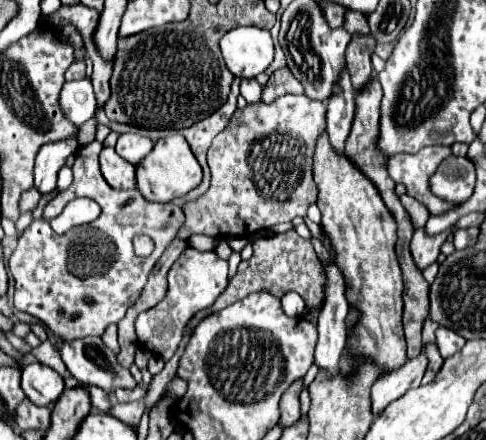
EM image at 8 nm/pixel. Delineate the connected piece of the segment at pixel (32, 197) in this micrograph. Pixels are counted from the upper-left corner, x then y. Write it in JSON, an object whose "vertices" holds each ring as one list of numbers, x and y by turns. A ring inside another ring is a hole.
{"vertices":[[31,188,31,190,23,192,23,196,21,196,21,202,19,202,21,214,23,214,23,212,29,212,29,210,33,210,33,208,37,206,39,198,41,198,41,196,39,196,39,192,35,192,35,188]]}

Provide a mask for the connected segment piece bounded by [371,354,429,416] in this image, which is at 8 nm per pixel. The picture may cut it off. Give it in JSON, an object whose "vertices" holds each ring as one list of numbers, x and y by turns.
{"vertices":[[419,354,415,360,409,360,403,368,397,368,395,372,387,372,387,376,379,376,371,388,373,414,379,416,391,404,391,400,397,400,407,390,417,388,425,374,427,362,429,362,427,356]]}

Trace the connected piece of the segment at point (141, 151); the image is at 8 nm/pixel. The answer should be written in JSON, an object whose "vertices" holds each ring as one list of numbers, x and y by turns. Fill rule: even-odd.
{"vertices":[[121,134,117,140,117,154,125,160,129,160,131,164,139,164,151,150,153,150,155,142,141,136,141,134]]}

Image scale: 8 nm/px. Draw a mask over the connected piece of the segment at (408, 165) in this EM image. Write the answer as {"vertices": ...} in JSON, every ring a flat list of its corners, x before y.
{"vertices":[[427,146,413,156,391,156,391,160,387,160,387,172,395,182,401,182,407,194,419,200,431,216,439,216,457,206,435,196,429,186,429,178,447,156,451,156,449,146]]}

